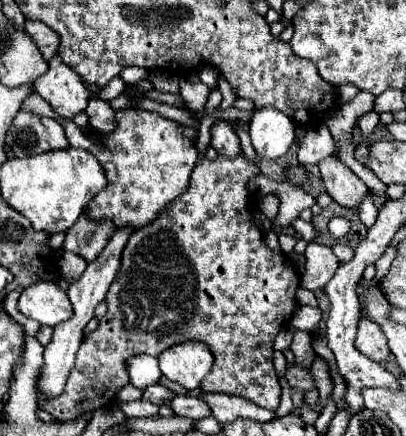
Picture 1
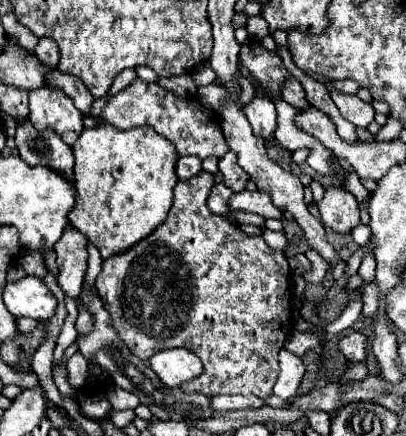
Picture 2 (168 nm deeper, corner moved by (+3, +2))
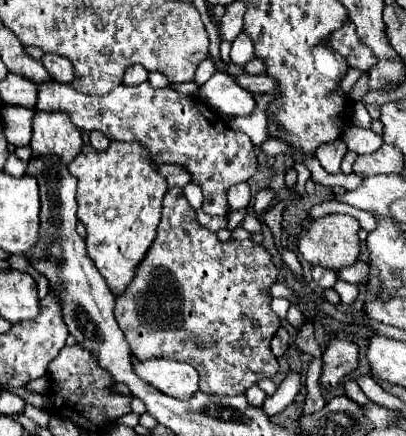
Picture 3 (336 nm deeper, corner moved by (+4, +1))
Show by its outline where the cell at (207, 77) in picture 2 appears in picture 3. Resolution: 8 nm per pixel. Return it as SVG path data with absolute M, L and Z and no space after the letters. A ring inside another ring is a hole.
M217 72L205 84L201 84L199 98L219 114L249 116L257 108L255 98L247 90L237 86L233 76L225 72Z

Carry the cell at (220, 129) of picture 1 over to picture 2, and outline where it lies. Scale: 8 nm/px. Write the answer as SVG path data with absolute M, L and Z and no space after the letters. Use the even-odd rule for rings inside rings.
M228 151L228 155L224 155L224 159L218 161L218 169L222 173L222 183L238 193L238 191L244 191L246 189L246 183L250 179L250 175L236 163L236 153L234 151Z

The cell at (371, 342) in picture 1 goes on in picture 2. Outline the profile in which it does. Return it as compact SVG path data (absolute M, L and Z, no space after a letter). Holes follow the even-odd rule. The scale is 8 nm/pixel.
M350 333L338 341L338 351L348 361L364 361L366 359L366 335Z

